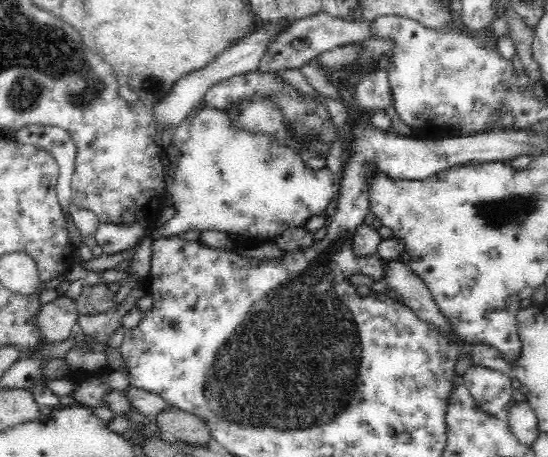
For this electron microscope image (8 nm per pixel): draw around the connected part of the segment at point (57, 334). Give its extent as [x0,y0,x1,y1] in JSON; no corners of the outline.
[38,296,79,342]

